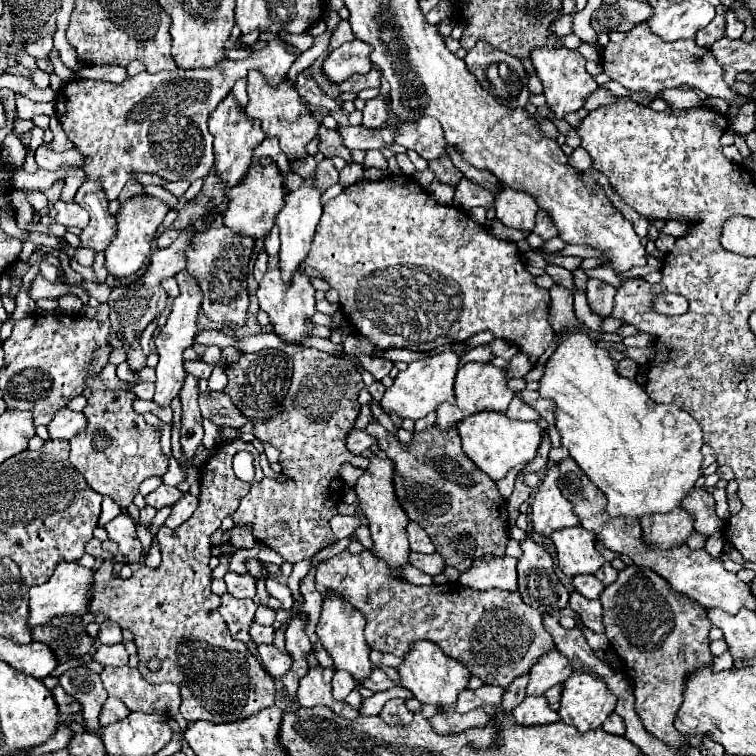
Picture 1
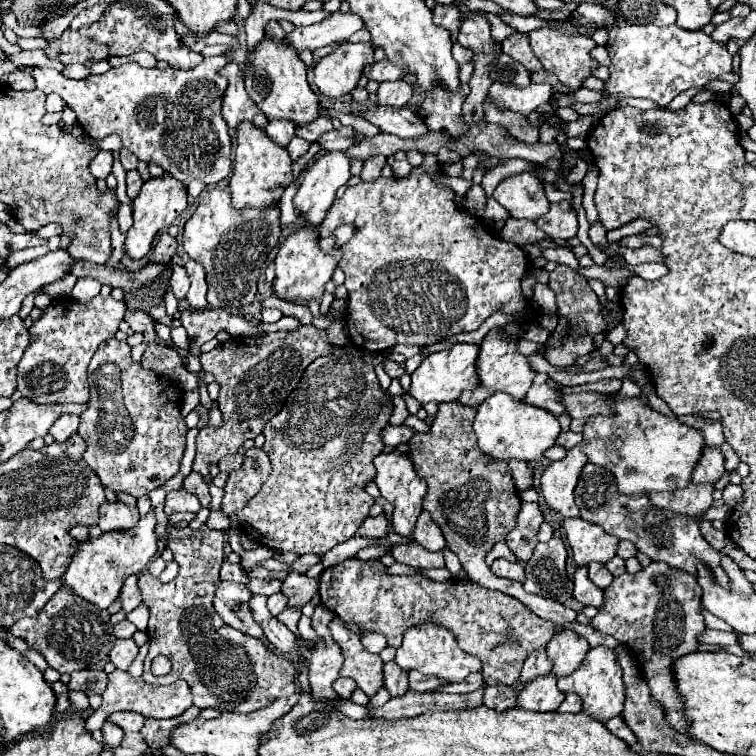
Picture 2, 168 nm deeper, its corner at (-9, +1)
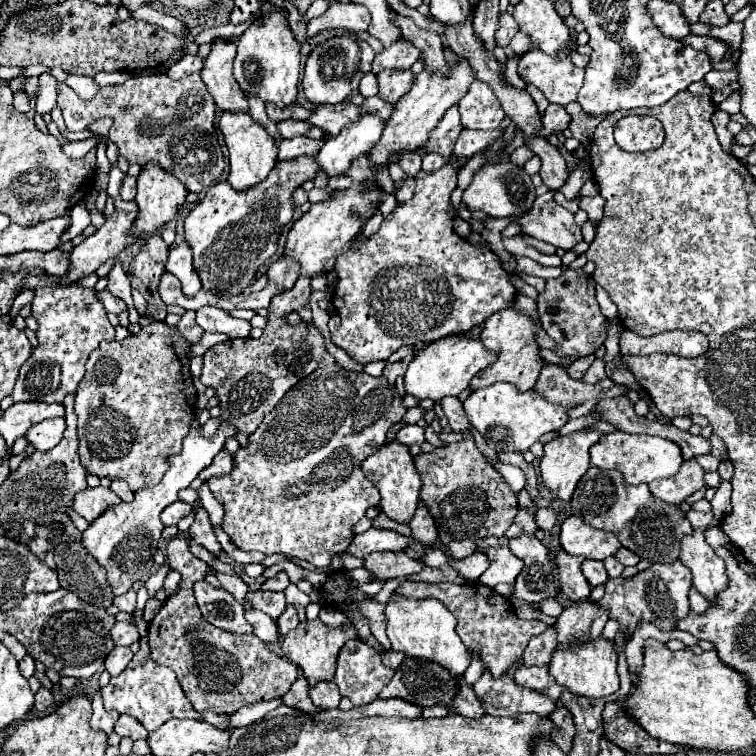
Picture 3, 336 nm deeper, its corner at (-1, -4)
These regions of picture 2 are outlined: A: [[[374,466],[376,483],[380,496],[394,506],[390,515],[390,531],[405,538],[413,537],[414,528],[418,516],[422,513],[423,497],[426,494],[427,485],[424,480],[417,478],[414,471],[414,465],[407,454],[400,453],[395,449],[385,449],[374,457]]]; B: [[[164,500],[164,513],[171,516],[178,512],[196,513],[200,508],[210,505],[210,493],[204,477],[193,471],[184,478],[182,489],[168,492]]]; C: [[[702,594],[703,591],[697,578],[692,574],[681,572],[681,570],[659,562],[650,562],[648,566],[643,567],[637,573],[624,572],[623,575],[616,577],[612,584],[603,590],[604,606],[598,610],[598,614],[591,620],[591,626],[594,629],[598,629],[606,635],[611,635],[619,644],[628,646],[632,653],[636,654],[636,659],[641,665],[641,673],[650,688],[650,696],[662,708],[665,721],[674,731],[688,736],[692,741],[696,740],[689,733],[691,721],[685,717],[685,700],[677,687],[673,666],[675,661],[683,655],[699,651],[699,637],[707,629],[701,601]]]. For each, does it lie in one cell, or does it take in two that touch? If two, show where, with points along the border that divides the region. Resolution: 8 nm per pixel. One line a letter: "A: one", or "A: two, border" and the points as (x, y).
A: one
B: two, border (182, 488), (191, 492), (197, 498), (201, 507)
C: one

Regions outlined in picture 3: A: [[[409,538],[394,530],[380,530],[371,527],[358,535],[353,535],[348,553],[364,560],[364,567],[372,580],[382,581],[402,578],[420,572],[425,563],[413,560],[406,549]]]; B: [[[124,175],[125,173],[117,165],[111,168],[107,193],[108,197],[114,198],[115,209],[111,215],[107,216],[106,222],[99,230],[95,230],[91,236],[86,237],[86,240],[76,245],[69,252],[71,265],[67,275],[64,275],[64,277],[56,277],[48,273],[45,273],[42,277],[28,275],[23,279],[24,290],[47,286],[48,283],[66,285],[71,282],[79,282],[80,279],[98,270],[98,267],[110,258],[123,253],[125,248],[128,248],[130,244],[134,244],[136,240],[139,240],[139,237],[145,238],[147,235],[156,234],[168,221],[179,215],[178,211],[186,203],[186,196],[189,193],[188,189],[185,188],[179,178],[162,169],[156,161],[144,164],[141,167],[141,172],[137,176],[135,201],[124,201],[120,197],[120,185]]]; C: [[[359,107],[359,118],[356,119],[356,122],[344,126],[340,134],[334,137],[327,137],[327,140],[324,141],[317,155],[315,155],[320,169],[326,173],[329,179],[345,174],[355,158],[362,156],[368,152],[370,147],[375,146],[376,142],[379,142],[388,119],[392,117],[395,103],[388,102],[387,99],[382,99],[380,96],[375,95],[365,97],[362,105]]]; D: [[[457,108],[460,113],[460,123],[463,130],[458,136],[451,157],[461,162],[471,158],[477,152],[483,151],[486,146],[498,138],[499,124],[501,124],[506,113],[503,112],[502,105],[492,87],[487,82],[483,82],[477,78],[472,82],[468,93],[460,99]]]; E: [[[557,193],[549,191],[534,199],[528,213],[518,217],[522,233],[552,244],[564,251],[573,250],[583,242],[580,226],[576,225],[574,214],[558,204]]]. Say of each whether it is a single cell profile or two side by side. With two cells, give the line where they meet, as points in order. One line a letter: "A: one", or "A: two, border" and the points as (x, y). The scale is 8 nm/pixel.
A: two, border (405, 553), (403, 551), (376, 550), (363, 559)
B: two, border (135, 201), (138, 213), (132, 229), (139, 236)
C: one
D: two, border (463, 129), (481, 129), (498, 129)
E: one

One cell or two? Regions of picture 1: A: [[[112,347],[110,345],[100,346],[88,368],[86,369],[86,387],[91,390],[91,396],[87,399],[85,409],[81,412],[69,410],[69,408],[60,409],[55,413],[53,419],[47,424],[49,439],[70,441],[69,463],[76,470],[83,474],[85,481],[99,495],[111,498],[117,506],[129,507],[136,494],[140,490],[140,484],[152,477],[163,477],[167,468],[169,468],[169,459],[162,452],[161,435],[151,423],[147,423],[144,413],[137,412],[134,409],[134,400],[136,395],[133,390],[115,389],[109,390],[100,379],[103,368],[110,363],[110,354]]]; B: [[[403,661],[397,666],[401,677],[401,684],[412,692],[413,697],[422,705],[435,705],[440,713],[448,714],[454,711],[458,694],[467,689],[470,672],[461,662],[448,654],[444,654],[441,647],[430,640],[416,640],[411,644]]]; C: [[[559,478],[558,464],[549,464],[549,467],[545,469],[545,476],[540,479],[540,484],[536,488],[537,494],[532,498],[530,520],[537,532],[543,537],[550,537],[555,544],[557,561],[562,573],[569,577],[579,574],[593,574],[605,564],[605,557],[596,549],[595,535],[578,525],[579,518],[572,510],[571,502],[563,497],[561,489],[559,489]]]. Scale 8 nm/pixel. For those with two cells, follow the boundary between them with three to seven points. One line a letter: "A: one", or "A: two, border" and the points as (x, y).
A: two, border (82, 411), (86, 419), (86, 425), (69, 440)
B: one
C: two, border (577, 525), (556, 529), (550, 536)

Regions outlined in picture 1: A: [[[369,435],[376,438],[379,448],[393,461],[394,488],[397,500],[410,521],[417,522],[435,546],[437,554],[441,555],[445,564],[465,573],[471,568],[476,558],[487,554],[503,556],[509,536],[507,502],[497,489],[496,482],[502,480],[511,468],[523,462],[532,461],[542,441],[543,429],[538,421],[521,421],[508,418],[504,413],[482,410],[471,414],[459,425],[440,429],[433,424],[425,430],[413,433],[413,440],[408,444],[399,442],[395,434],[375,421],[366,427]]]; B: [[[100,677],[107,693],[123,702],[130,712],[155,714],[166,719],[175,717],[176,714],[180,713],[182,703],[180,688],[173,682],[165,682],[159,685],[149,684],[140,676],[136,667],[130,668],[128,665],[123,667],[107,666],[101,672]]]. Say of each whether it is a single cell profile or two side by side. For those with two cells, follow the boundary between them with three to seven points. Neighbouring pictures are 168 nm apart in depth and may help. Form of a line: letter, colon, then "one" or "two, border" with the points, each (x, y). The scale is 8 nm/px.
A: two, border (458, 425), (457, 430), (462, 451), (495, 483)
B: one

